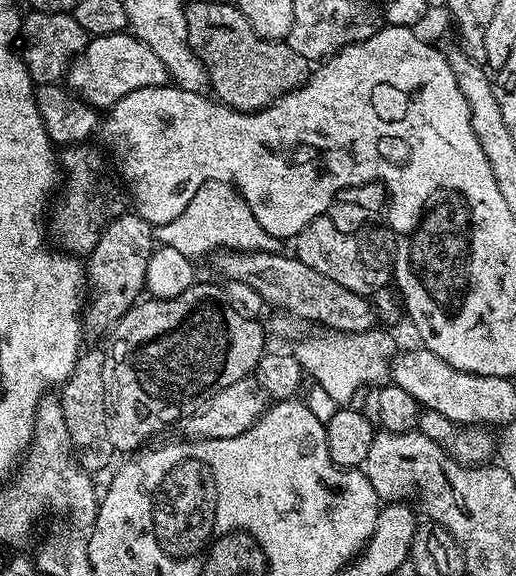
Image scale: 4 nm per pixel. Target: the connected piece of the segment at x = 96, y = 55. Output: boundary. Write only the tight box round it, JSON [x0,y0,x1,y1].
[64,32,168,108]

